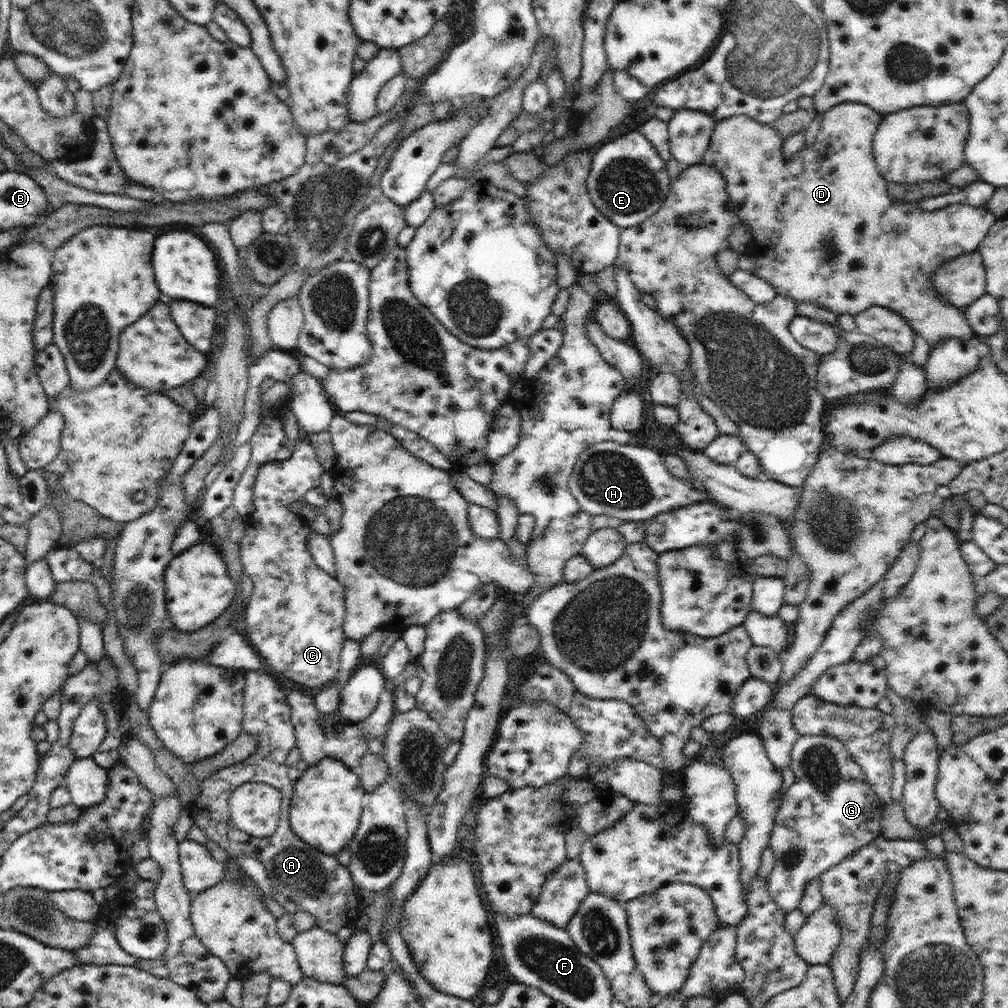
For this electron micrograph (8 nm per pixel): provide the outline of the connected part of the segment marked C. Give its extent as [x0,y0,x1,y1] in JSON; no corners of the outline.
[240,439,345,689]

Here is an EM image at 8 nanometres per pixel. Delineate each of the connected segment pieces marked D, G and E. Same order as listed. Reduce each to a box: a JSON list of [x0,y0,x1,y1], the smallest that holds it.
[[706,102,998,348],[767,734,885,915],[587,129,672,226]]

